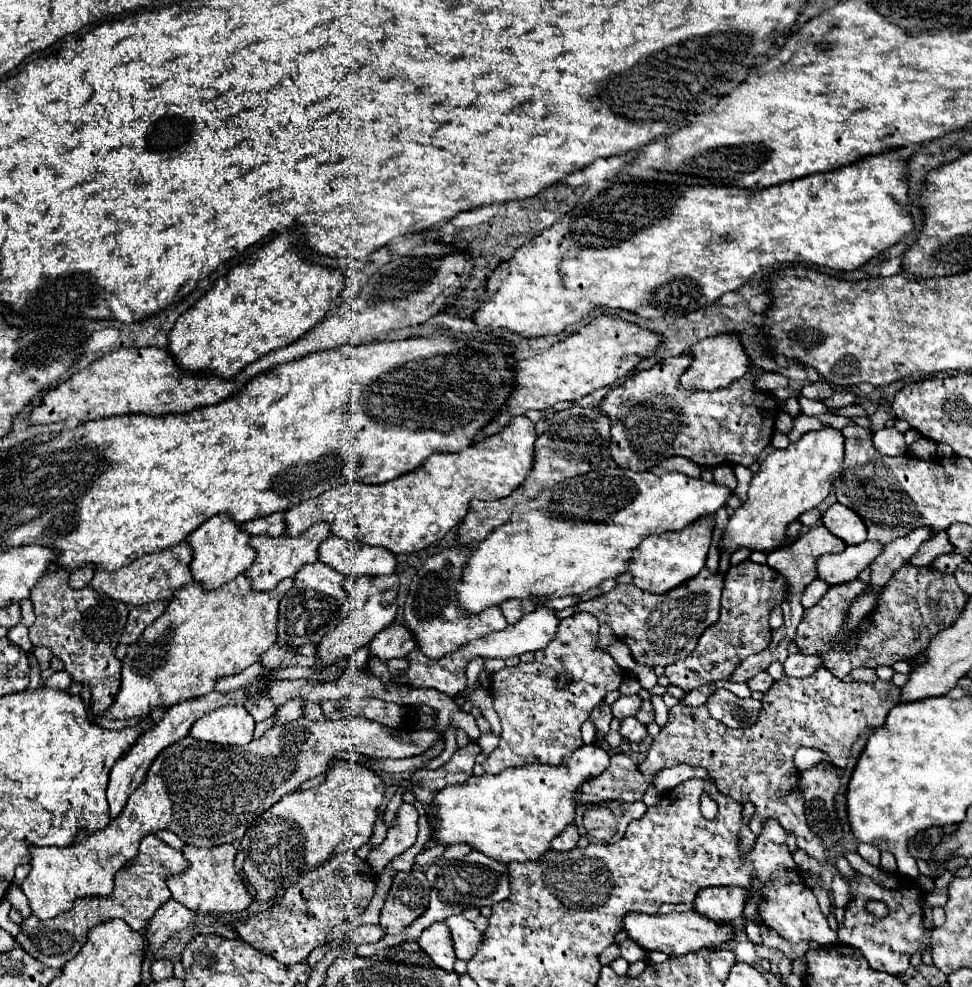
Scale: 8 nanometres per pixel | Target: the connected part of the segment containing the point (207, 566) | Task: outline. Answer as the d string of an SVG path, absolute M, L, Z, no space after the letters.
M219 513L219 515L213 515L211 519L207 519L189 537L189 543L193 547L191 573L193 573L195 581L199 581L205 589L217 589L217 587L225 585L227 581L235 579L239 573L245 573L247 567L251 567L251 563L255 561L255 549L251 549L249 539L251 539L251 535L247 531L243 531L231 519L231 515Z

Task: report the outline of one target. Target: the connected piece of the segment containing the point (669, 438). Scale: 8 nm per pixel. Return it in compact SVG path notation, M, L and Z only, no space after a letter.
M689 353L679 357L667 357L655 367L635 373L623 385L613 387L599 403L599 409L611 417L611 457L617 465L633 471L647 471L673 455L683 455L705 469L717 467L721 463L749 467L753 461L757 461L759 453L771 443L779 405L771 393L755 387L755 375L737 379L729 387L717 391L683 389L679 379L691 363L693 357Z

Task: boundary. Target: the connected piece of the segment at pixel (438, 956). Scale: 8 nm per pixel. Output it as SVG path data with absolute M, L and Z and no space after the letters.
M435 923L427 927L421 937L417 939L419 947L431 957L435 965L439 965L445 971L453 971L455 953L453 953L453 939L449 933L449 927L445 923Z

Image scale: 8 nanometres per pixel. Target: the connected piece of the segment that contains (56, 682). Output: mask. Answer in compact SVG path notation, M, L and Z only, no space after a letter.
M57 671L49 679L45 679L45 683L43 683L43 687L61 689L61 691L67 691L69 685L71 685L71 675L67 671Z

